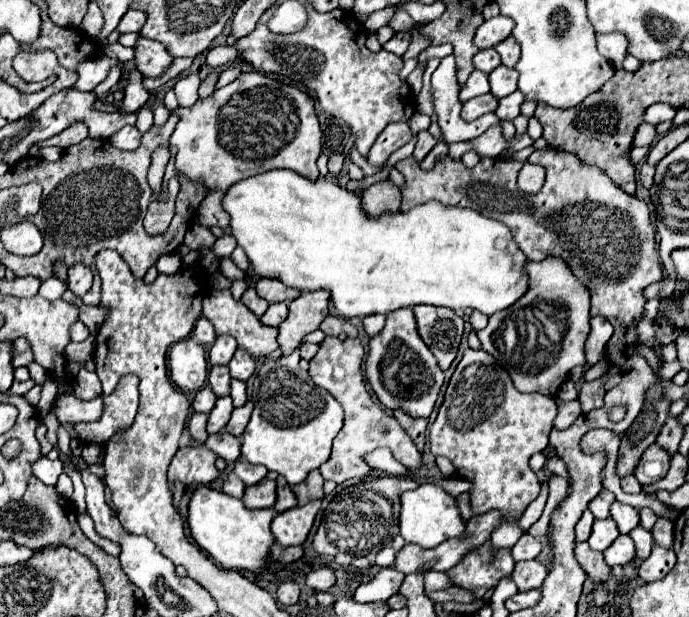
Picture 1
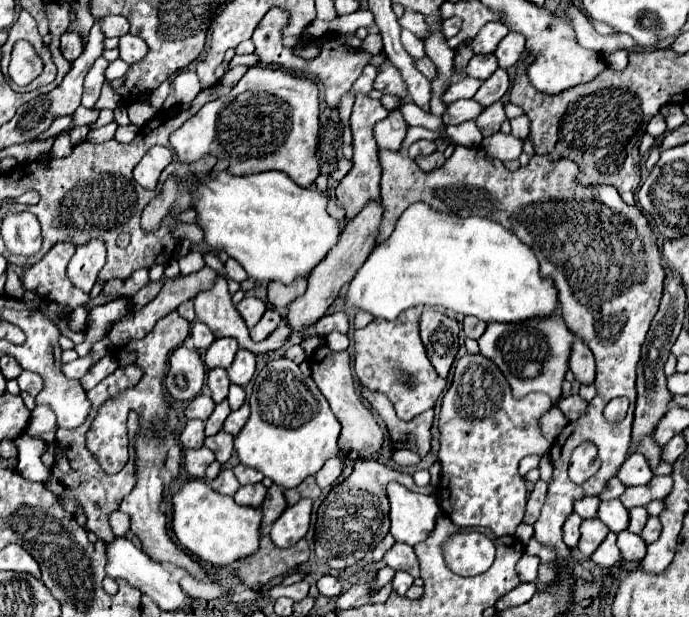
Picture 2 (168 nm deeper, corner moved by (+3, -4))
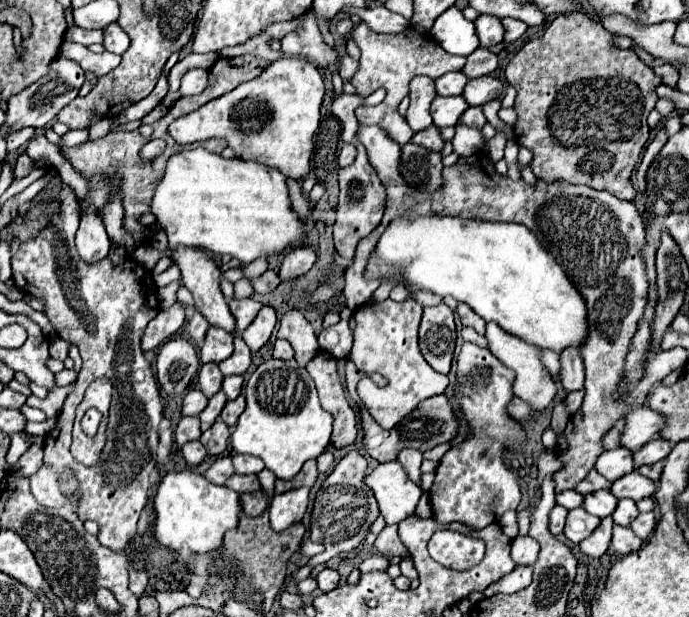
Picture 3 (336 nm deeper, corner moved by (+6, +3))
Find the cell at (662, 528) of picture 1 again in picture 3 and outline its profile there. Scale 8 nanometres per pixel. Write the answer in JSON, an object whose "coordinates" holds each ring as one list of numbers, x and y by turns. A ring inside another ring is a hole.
{"coordinates":[[640,513,640,515,630,523,630,529,632,529,642,541,646,541,646,539,652,535,652,531,656,529,656,517,654,517,654,513]]}

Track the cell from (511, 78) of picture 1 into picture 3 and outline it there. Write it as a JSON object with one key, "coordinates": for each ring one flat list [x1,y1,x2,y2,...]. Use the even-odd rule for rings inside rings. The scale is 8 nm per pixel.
{"coordinates":[[490,75,478,77,478,79,470,79,462,97,466,99,468,105,484,105,492,99,498,99,502,93,502,83]]}

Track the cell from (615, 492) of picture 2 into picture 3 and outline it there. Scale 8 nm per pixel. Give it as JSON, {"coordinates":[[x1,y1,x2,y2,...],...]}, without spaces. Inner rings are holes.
{"coordinates":[[592,469,592,471,586,475,586,479,580,481,580,483,574,487,574,491,586,495,586,493,594,493,594,491,598,491,598,489,608,489,610,485,612,485,610,481,606,481,596,469]]}

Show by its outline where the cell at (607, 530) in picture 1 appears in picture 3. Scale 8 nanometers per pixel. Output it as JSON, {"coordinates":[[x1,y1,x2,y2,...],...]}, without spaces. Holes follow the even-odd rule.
{"coordinates":[[582,507,568,511,566,517,566,527,564,527,564,535,566,539,570,539,572,543,580,543,582,539,586,539,596,527,600,525,600,519,586,513]]}

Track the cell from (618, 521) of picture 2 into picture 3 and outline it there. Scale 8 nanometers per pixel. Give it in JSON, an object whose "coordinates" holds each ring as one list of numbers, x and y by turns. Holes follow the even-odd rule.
{"coordinates":[[600,489,598,493,584,495,582,507,584,507,588,513,596,515,596,517,606,517,606,515,610,515,610,513,614,511,616,503,618,503,618,499,616,499,608,489,606,489,606,491]]}

